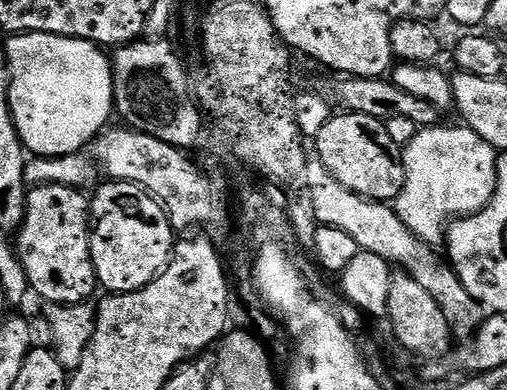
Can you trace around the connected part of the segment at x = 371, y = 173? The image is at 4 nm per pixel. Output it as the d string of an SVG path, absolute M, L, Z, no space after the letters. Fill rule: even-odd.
M344 112L333 115L331 120L322 126L322 130L314 137L316 152L319 163L324 165L325 170L346 190L363 196L366 200L379 200L381 202L395 201L404 185L404 154L401 145L394 142L388 133L388 125L383 120L375 120L366 114L357 112Z

